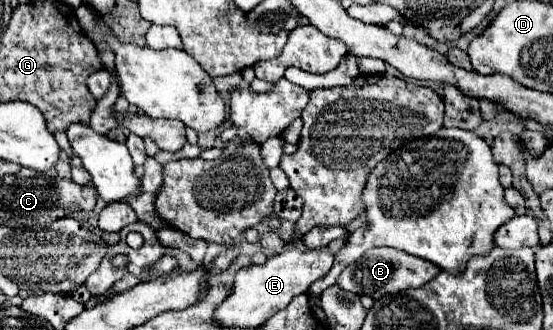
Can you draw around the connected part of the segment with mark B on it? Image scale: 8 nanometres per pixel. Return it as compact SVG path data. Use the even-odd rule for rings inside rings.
M373 247L373 249L367 249L357 261L353 261L345 269L345 273L341 273L341 277L337 279L337 285L357 295L369 295L373 299L381 299L387 293L399 293L409 287L421 287L427 281L431 281L437 273L439 273L439 267L427 259L409 255L399 249L391 249L391 247Z

